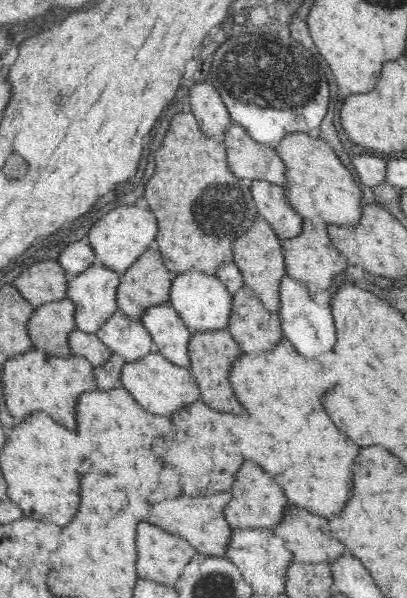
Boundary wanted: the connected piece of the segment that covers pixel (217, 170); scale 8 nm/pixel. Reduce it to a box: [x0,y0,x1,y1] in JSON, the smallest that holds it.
[144,111,257,275]

